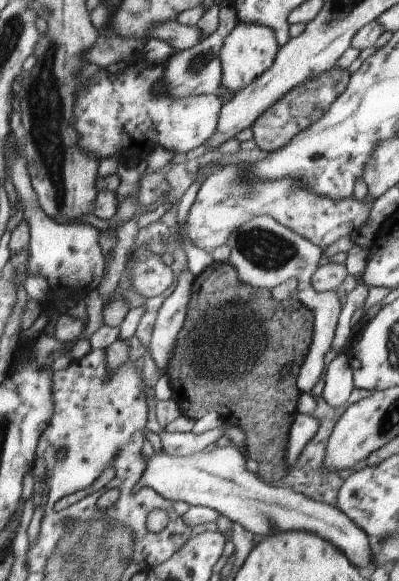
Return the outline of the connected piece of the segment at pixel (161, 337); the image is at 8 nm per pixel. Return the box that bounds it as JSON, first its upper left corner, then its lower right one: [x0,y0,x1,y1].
[148,268,197,370]

